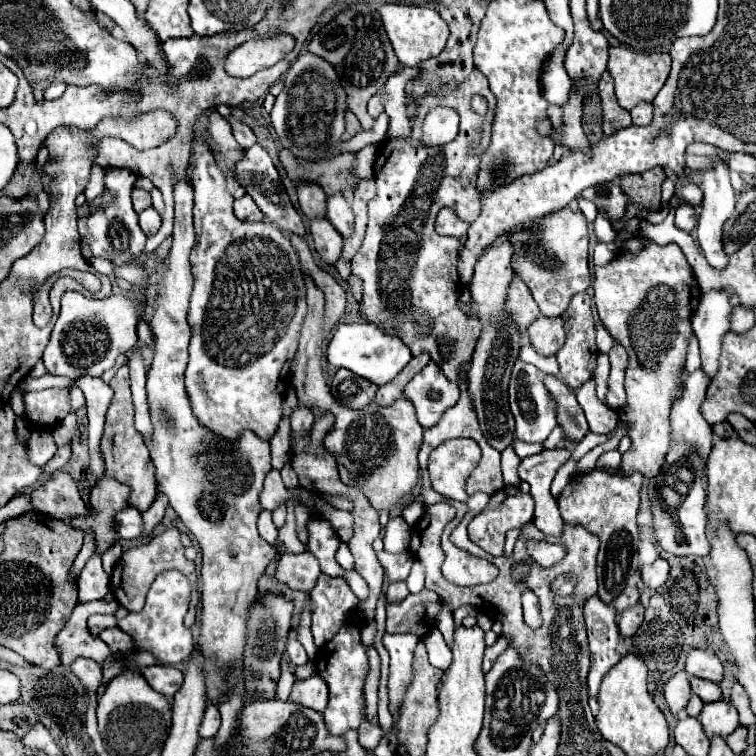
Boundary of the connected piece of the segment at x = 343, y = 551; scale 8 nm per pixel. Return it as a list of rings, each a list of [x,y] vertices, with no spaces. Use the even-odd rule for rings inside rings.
[[[341,541],[336,553],[336,560],[344,569],[351,570],[354,568],[354,558],[347,543]]]

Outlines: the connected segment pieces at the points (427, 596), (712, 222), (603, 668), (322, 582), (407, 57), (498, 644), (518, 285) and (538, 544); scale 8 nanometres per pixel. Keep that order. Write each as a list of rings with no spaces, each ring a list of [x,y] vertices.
[[[423,589],[403,601],[387,601],[387,633],[415,633],[423,637],[437,615],[437,593]]]
[[[715,163],[713,169],[701,171],[701,191],[703,191],[703,203],[701,203],[701,215],[697,221],[697,243],[707,259],[707,263],[719,271],[727,267],[727,253],[723,251],[723,241],[721,241],[721,231],[725,221],[731,217],[735,211],[735,191],[729,183],[729,169],[723,163]]]
[[[597,595],[587,597],[583,605],[583,617],[585,617],[589,649],[591,649],[591,669],[587,675],[587,691],[589,691],[589,697],[597,697],[601,679],[621,659],[617,653],[617,643],[621,637],[615,625],[615,609],[611,605],[605,605]]]
[[[321,575],[315,589],[311,591],[315,611],[311,617],[311,633],[317,647],[323,647],[343,627],[343,621],[351,609],[357,607],[359,599],[349,589],[343,577]]]
[[[383,5],[379,9],[385,31],[395,55],[399,57],[399,61],[407,67],[415,67],[417,63],[439,55],[439,51],[443,51],[443,45],[449,37],[449,29],[447,23],[439,17],[439,13],[431,7],[409,7],[409,5]]]
[[[499,635],[499,637],[497,637],[497,641],[495,641],[491,647],[487,647],[487,649],[485,649],[485,659],[483,659],[483,671],[485,671],[485,673],[493,667],[495,659],[497,659],[497,657],[507,649],[507,647],[509,647],[507,637]]]
[[[513,277],[505,311],[511,313],[515,325],[519,325],[519,333],[523,337],[527,333],[527,327],[539,317],[539,307],[535,305],[531,291],[527,289],[527,285],[523,281],[519,281],[519,277]]]
[[[529,541],[527,549],[531,559],[541,567],[551,567],[565,557],[565,549],[561,545],[551,545],[545,541]]]

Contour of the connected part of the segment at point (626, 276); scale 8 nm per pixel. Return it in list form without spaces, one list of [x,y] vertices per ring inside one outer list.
[[[651,243],[637,255],[621,251],[605,267],[595,267],[593,289],[599,321],[629,353],[625,373],[627,405],[619,411],[619,419],[627,427],[631,449],[623,453],[619,469],[623,469],[625,477],[641,473],[653,481],[665,463],[671,443],[669,413],[673,403],[683,395],[679,369],[685,367],[687,347],[693,335],[691,313],[699,305],[701,291],[683,251],[675,243],[665,247]]]

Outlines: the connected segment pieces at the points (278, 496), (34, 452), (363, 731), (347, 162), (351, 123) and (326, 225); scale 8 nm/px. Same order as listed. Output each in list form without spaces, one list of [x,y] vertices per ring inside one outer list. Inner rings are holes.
[[[273,469],[267,477],[265,477],[265,485],[261,491],[261,505],[267,511],[275,511],[279,507],[279,503],[291,499],[293,495],[300,495],[302,502],[307,501],[311,497],[311,493],[306,489],[287,489],[281,481],[281,473],[277,469]]]
[[[51,435],[31,437],[29,443],[27,443],[27,455],[39,467],[43,467],[53,457],[55,451],[57,451],[57,445],[55,445],[55,441],[53,441]]]
[[[367,719],[361,723],[361,727],[359,727],[359,743],[365,749],[373,751],[377,747],[377,743],[381,741],[381,737],[383,737],[383,731],[381,731],[379,725],[371,725]]]
[[[281,149],[279,161],[293,183],[301,183],[301,181],[303,183],[317,183],[319,187],[323,187],[323,191],[327,195],[343,193],[345,189],[357,187],[355,173],[351,173],[351,169],[355,167],[355,153],[353,151],[335,153],[335,157],[321,159],[319,163],[297,165],[295,159],[289,155],[289,151]]]
[[[351,111],[345,113],[345,121],[347,121],[347,131],[343,133],[343,141],[349,141],[353,135],[357,135],[361,131],[361,125],[359,125],[357,117]]]
[[[313,219],[311,235],[313,235],[315,251],[319,253],[321,261],[327,265],[335,265],[343,251],[343,237],[333,229],[329,219]]]

